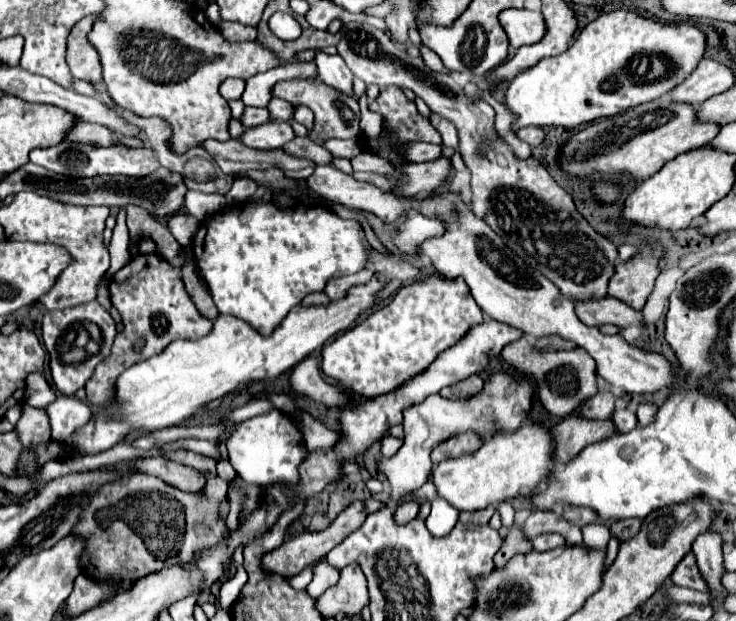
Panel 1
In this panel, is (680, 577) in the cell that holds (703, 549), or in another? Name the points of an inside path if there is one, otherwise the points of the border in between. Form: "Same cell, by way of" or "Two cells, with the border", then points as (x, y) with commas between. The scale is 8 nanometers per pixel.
Two cells, with the border (691, 551), (696, 557), (702, 576), (708, 583), (709, 593)

